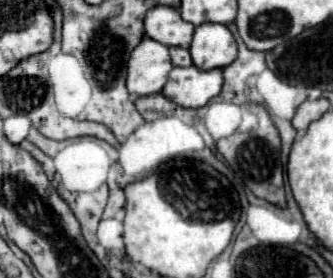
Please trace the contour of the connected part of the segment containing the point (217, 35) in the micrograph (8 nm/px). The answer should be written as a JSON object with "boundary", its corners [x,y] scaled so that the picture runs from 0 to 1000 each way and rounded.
{"boundary":[[[610,83],[586,97],[568,191],[592,248],[670,248],[706,219],[712,155],[676,90]]]}

